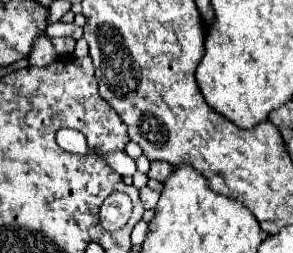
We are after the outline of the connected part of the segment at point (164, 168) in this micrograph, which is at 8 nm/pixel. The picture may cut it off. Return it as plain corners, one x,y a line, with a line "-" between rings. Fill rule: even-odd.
153,160
147,176
149,176
149,178
155,178
155,180
159,180
159,182
165,182
165,180
169,178
171,170
173,170
173,166
169,166
167,162
163,162
163,160

